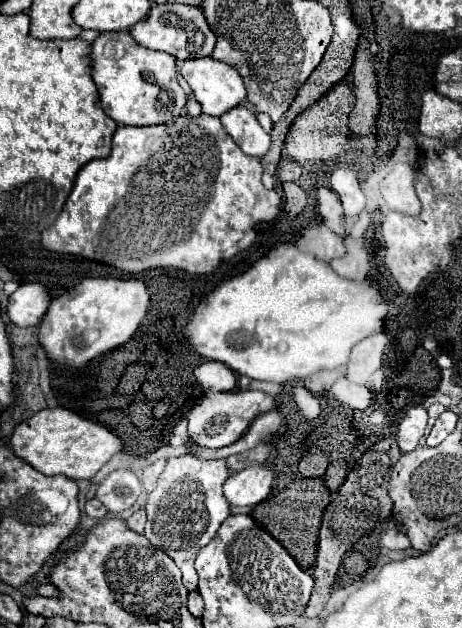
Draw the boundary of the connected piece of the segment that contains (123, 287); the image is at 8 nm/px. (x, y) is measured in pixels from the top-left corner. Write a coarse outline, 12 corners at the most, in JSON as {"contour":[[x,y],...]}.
{"contour":[[86,277],[52,299],[40,343],[82,372],[136,333],[138,279]]}

